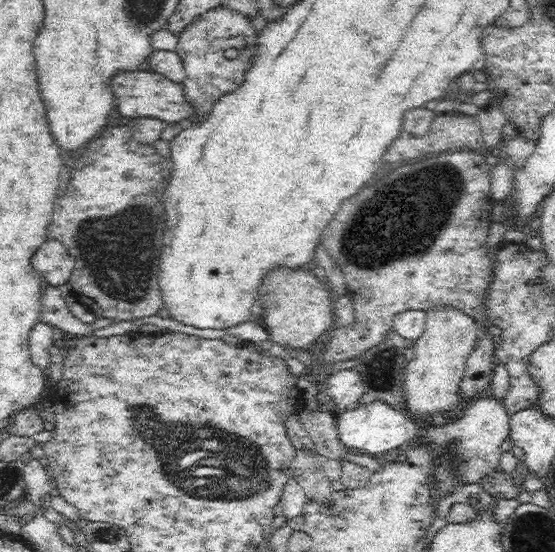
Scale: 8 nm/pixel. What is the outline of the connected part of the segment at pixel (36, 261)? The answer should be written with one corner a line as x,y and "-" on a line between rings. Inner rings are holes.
46,238
44,244
32,254
30,262
45,284
52,287
67,282
74,268
74,259
68,247
59,238

